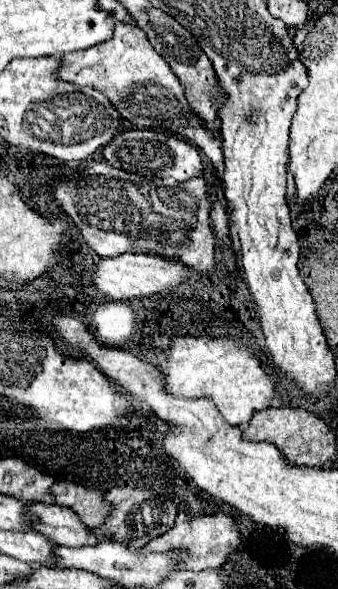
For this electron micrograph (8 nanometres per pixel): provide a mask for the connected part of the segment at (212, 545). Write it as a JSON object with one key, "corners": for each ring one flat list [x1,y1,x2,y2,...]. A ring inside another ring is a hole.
{"corners":[[184,512,176,516,174,528,168,530,166,534,150,540,144,548,140,548,140,554,154,554,154,552,172,552,180,550,182,558,174,562,174,570,206,570,206,568,218,568,224,564,230,552,234,552,234,546,240,542,240,532,234,520,226,514,200,514,186,518]]}

